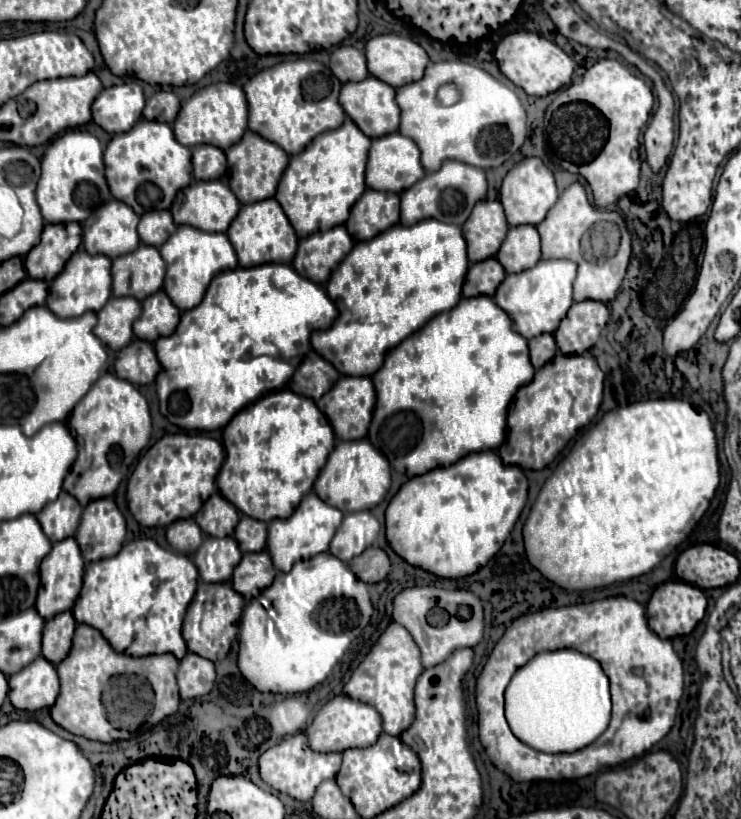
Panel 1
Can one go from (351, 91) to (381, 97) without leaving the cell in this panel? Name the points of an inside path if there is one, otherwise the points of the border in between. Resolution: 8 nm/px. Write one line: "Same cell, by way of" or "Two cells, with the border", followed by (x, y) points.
Same cell, by way of (373, 86), (386, 90)

